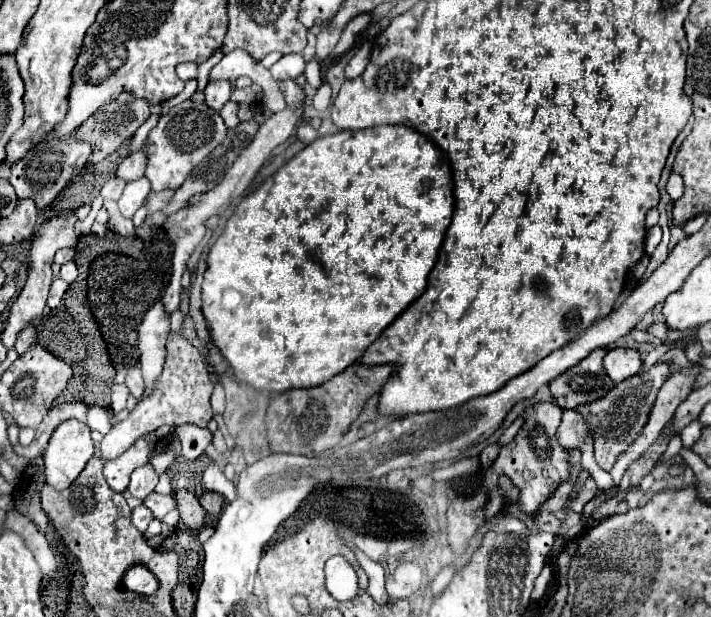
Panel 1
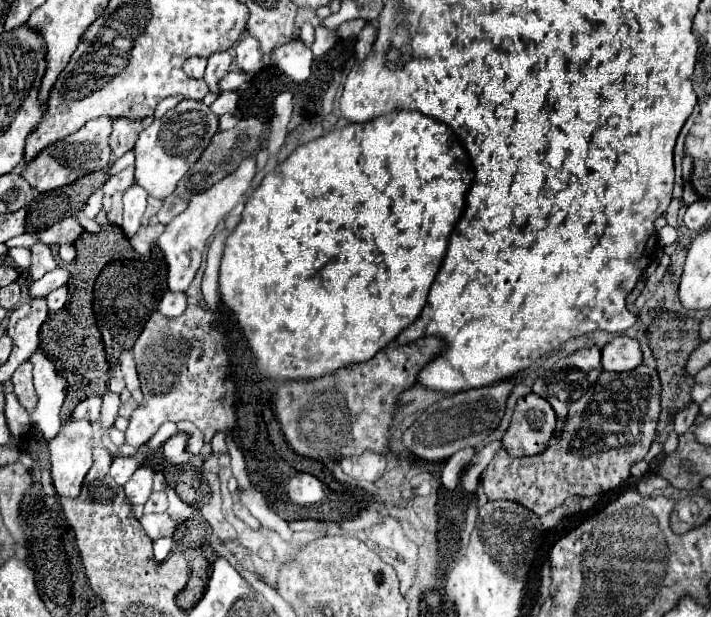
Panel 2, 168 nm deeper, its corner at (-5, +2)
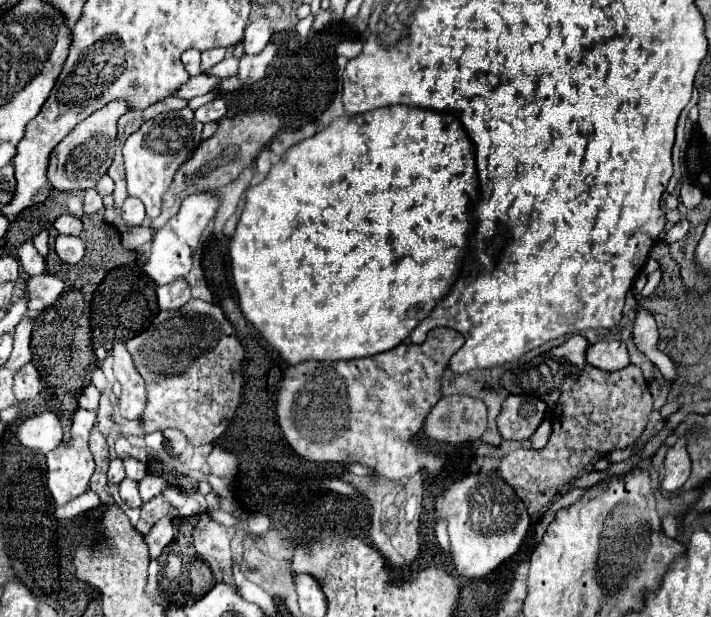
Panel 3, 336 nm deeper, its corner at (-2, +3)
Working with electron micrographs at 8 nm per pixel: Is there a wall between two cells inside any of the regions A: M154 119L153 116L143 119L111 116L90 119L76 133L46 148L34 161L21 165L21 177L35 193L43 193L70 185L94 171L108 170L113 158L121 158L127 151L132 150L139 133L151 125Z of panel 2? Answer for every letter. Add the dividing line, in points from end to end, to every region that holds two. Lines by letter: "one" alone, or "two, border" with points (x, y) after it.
A: two, border (114, 118), (111, 121), (112, 130), (108, 141), (113, 157)

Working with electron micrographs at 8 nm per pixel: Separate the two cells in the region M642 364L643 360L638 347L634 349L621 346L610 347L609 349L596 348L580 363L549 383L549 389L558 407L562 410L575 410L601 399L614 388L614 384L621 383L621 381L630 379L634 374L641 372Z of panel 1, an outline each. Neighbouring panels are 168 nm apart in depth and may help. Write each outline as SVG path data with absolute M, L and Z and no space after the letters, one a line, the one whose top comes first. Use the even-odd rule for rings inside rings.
M621 346L610 347L603 361L606 374L612 381L615 381L615 384L641 372L642 364L643 360L638 347L634 349Z
M592 350L580 363L549 383L558 407L562 410L575 410L594 403L614 388L615 381L608 377L603 367L607 350Z

